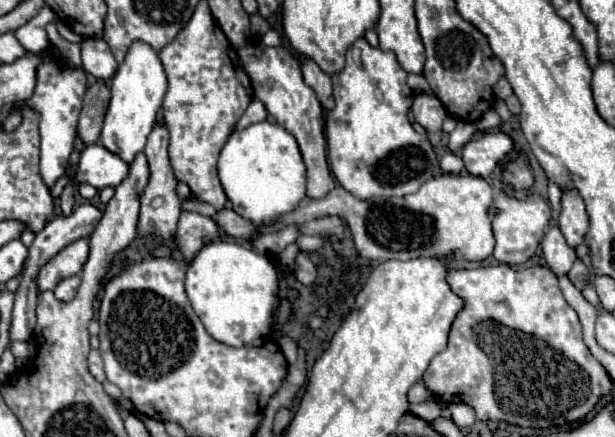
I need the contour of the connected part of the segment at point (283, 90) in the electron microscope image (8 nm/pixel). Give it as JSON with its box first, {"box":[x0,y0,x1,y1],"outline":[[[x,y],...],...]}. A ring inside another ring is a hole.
{"box":[237,39,335,199],"outline":[[[249,39],[243,47],[237,49],[239,61],[251,77],[255,97],[265,105],[267,113],[285,127],[299,143],[303,161],[307,165],[307,197],[321,199],[333,187],[335,179],[331,177],[327,157],[325,157],[325,135],[323,135],[323,107],[315,91],[305,85],[301,75],[299,59],[287,47],[265,47],[259,39]]]}

